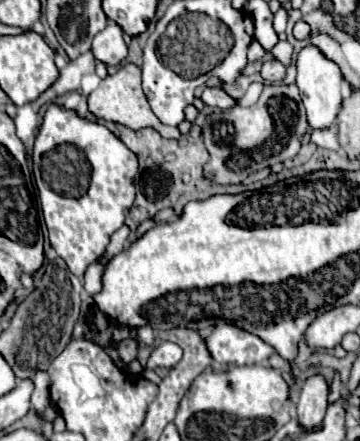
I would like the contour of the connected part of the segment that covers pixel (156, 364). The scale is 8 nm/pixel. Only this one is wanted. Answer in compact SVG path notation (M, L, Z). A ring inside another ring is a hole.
M160 342L148 358L148 368L152 368L152 370L154 368L172 368L180 362L180 358L182 358L182 348L178 344Z

